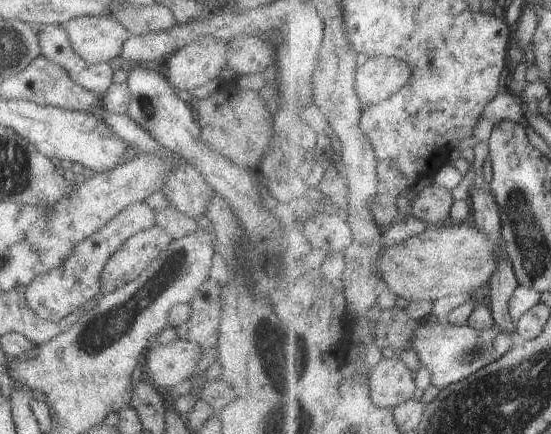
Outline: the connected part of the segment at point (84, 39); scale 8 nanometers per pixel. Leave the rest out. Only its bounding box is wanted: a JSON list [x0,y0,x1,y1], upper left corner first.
[64,16,130,64]

